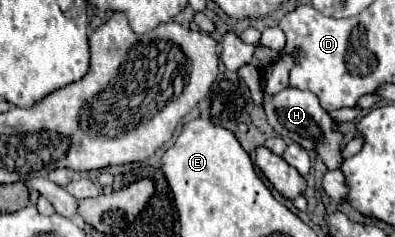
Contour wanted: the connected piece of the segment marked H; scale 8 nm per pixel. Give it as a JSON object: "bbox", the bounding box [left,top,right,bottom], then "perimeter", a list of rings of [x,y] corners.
{"bbox":[263,87,343,169],"perimeter":[[[285,87],[283,91],[279,91],[275,95],[263,95],[263,109],[265,109],[269,125],[273,127],[273,131],[277,135],[299,143],[307,151],[313,149],[325,161],[327,169],[341,167],[341,161],[343,161],[341,151],[339,151],[341,133],[337,133],[329,113],[319,105],[317,95],[313,95],[311,91],[295,89],[295,87]]]}

